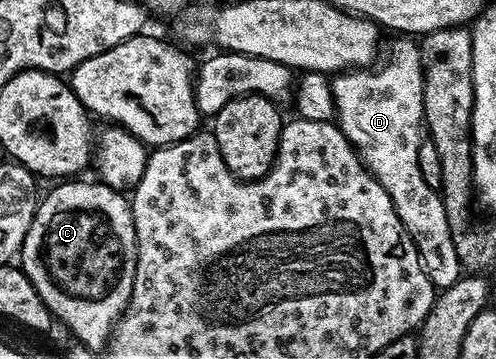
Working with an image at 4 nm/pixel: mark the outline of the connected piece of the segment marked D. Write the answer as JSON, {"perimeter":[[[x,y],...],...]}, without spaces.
{"perimeter":[[[398,35],[393,39],[394,46],[391,47],[390,58],[386,62],[383,60],[377,67],[351,69],[337,74],[333,78],[330,94],[334,97],[334,112],[338,128],[354,146],[363,165],[377,179],[380,187],[388,191],[396,207],[396,215],[400,215],[404,227],[414,241],[414,246],[418,248],[422,266],[426,268],[430,282],[435,290],[441,291],[452,287],[452,283],[461,279],[464,275],[464,266],[462,260],[456,255],[456,243],[452,239],[448,215],[444,211],[442,194],[424,181],[417,162],[417,151],[424,138],[425,118],[422,51],[419,42],[413,36]]]}

